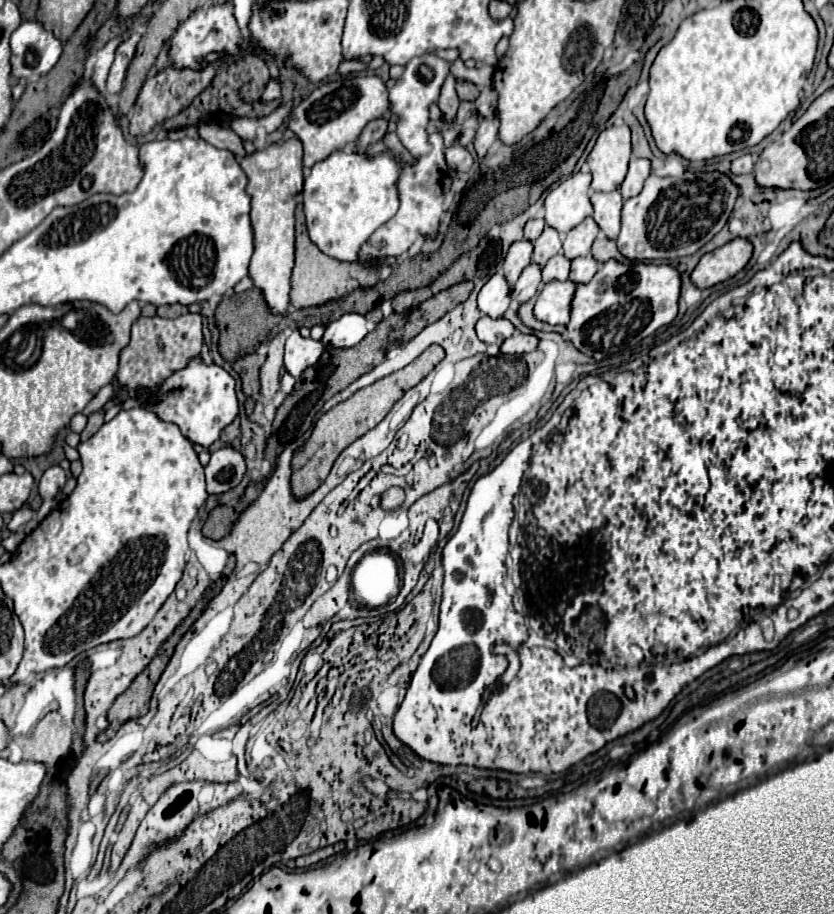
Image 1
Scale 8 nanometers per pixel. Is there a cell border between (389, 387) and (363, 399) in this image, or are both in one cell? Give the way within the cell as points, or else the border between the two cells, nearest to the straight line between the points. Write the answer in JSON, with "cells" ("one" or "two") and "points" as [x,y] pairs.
{"cells":"one","points":[[378,399]]}

